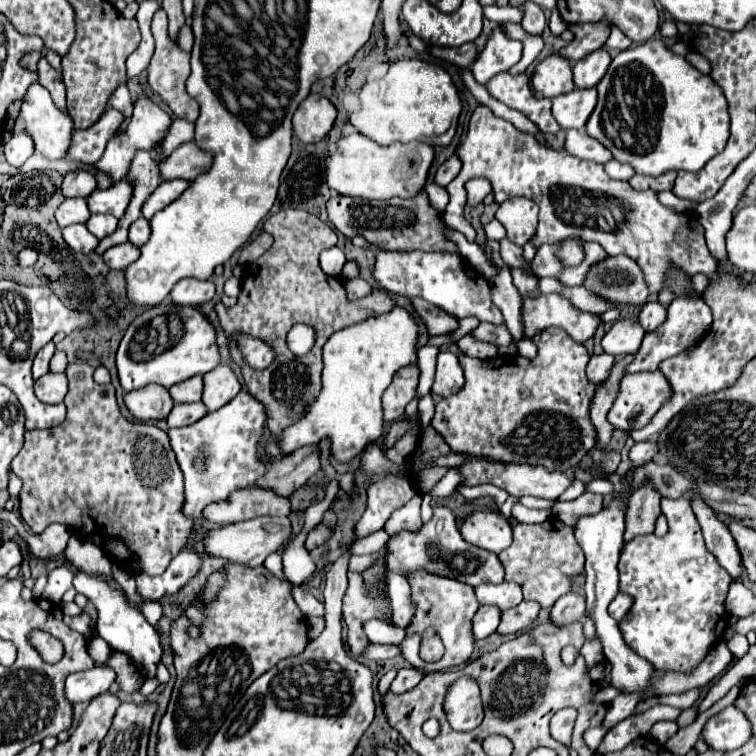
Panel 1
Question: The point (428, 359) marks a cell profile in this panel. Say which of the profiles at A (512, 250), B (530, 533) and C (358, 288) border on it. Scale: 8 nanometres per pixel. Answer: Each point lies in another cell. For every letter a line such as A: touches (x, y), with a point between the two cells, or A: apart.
A: apart
B: apart
C: apart

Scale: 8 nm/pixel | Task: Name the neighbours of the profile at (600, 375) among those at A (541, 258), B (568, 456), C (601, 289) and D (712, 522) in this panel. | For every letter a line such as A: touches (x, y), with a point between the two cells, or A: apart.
A: apart
B: touches (586, 373)
C: apart
D: apart

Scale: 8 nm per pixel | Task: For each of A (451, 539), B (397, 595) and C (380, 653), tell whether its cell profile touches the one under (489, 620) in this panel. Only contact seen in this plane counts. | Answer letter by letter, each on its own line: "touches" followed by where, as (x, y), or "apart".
A: apart
B: apart
C: apart

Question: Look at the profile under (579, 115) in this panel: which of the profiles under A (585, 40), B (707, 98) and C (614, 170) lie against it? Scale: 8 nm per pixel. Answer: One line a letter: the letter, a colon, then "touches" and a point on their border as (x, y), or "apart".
A: apart
B: touches (594, 108)
C: apart

